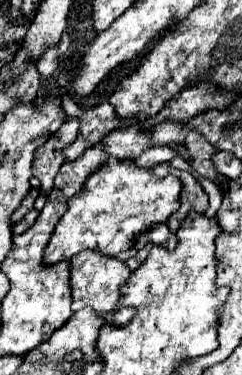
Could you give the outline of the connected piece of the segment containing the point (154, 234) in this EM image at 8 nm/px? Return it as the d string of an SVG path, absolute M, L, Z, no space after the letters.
M161 224L161 226L153 226L153 230L147 230L145 234L141 234L139 240L135 242L135 246L141 248L141 246L147 244L147 242L159 244L159 246L165 246L167 250L171 250L171 248L175 248L177 238L175 238L175 234L167 228L167 224Z

